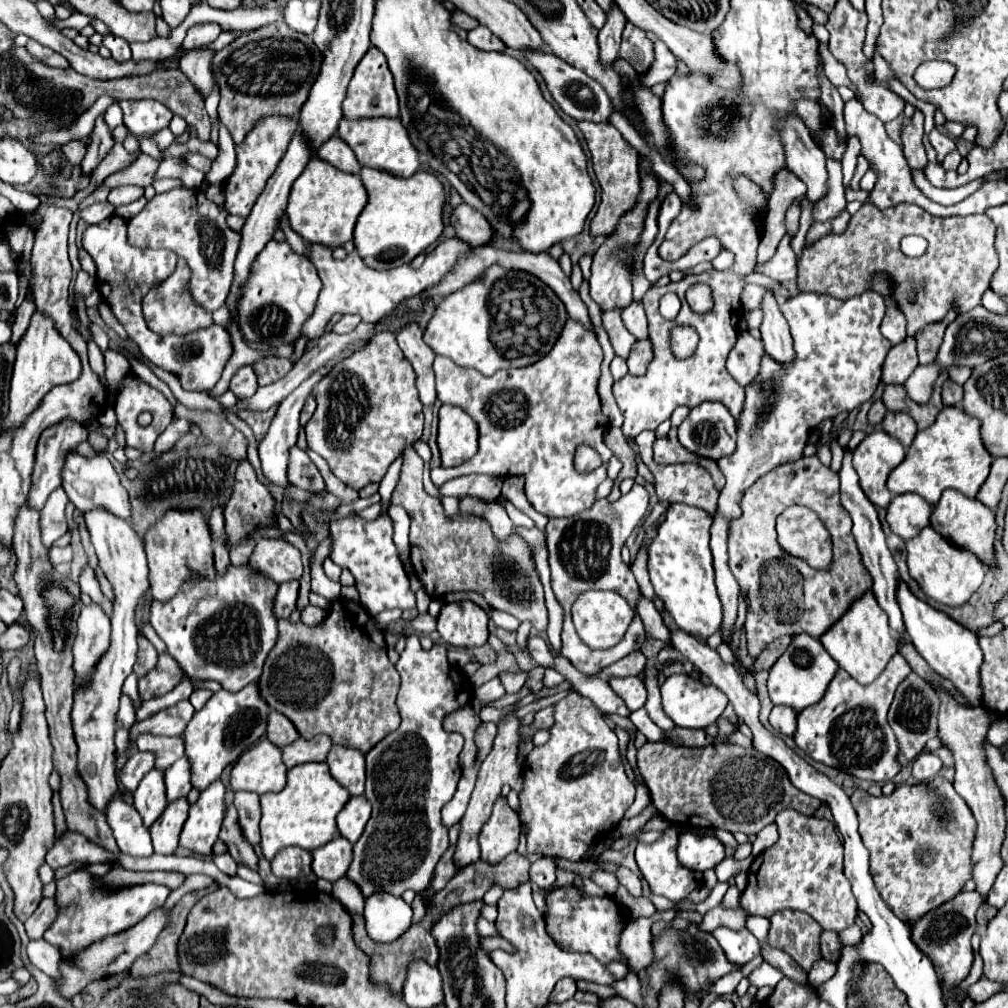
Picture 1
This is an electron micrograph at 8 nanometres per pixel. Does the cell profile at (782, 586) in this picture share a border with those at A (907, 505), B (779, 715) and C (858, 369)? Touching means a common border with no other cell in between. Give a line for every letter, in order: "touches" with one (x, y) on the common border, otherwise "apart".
A: apart
B: apart
C: touches (741, 516)

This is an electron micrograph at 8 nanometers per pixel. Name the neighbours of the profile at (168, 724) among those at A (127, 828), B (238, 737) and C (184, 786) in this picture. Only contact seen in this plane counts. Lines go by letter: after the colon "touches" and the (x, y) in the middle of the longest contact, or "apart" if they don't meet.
A: apart
B: touches (188, 723)
C: apart

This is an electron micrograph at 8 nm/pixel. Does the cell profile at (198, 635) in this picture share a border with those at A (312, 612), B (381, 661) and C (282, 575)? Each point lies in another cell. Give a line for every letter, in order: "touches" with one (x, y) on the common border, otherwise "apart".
A: apart
B: touches (269, 650)
C: touches (261, 575)

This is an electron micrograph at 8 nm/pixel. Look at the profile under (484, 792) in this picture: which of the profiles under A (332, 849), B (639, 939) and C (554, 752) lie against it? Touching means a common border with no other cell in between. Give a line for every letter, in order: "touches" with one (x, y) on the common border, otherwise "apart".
A: apart
B: apart
C: touches (521, 775)

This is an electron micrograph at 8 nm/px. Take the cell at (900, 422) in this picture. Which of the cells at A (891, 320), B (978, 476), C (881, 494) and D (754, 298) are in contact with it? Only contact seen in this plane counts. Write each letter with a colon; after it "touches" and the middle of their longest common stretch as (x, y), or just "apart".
A: apart
B: touches (912, 441)
C: touches (893, 437)
D: apart

